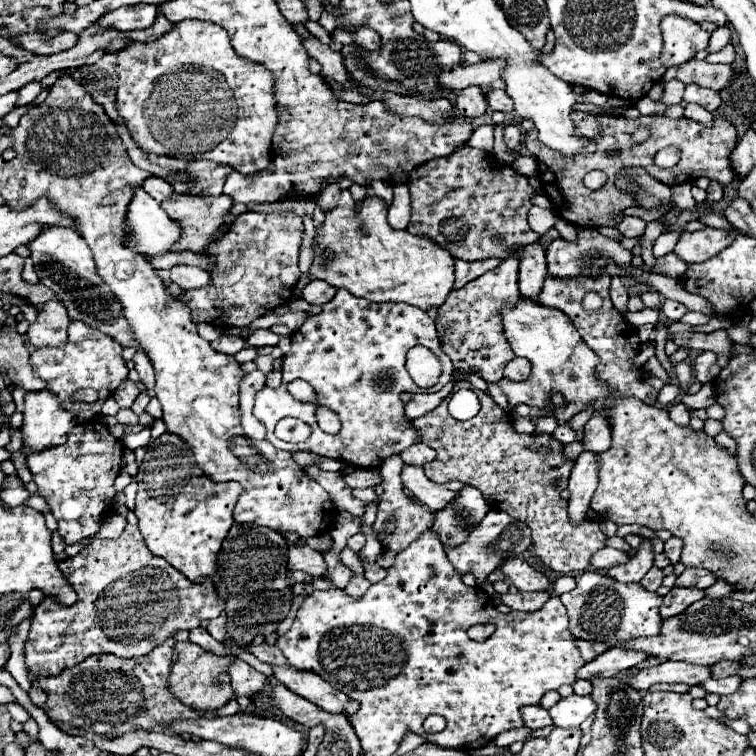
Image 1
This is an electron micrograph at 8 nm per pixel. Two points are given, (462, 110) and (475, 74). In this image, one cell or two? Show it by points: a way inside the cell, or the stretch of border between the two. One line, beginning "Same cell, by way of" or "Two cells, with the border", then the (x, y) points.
Two cells, with the border (455, 93), (461, 91), (463, 88), (467, 88), (467, 86), (480, 86), (481, 88), (487, 90)

